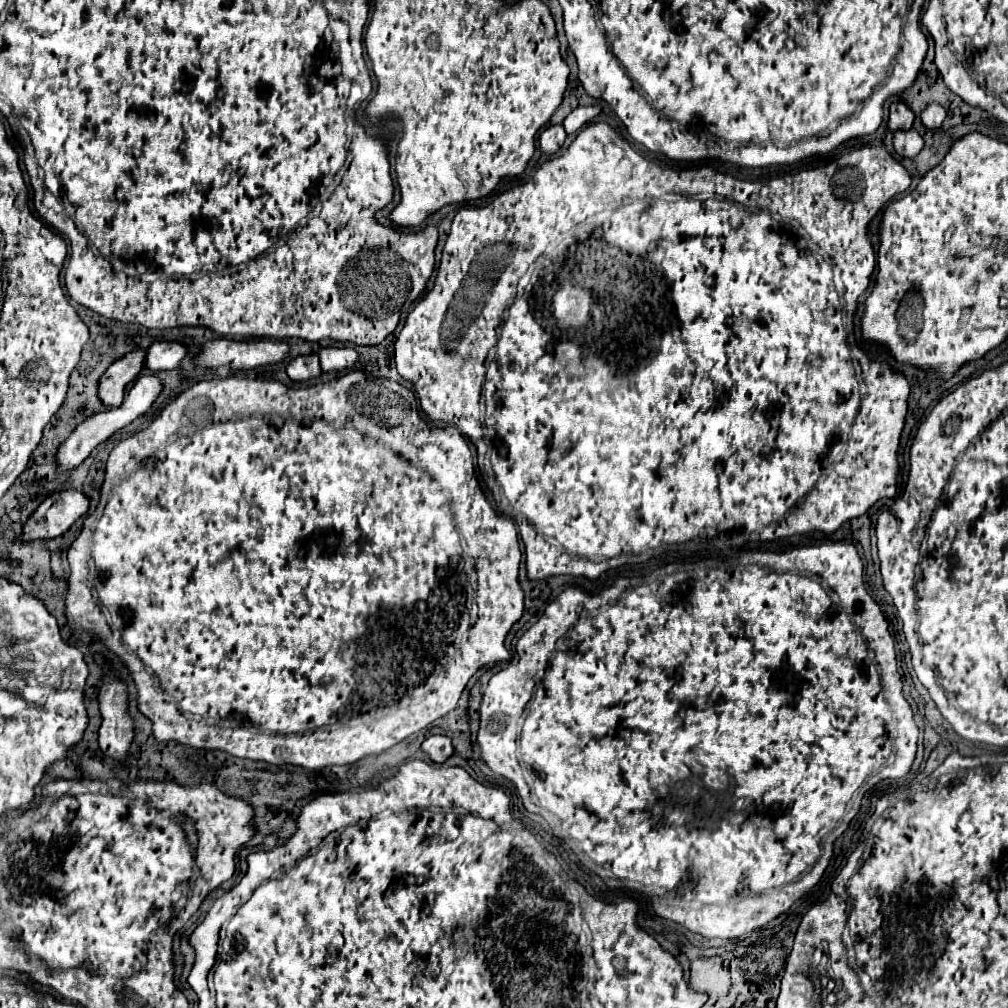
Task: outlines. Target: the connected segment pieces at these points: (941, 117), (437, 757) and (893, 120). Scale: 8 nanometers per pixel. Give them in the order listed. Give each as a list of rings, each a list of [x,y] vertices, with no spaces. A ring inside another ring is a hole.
[[[930,104],[922,112],[922,124],[930,130],[942,128],[942,122],[946,120],[946,110],[940,104]]]
[[[434,734],[422,742],[422,750],[434,760],[434,762],[444,762],[448,756],[452,756],[452,740],[442,734]]]
[[[898,102],[898,104],[890,106],[890,118],[888,118],[888,130],[890,132],[910,130],[912,122],[914,122],[914,112],[906,104]]]

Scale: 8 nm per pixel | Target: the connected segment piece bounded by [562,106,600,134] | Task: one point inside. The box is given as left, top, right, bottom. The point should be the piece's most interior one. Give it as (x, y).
(581, 116)

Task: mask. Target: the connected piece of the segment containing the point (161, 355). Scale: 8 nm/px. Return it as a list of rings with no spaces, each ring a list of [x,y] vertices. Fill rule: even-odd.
[[[154,342],[146,354],[146,366],[154,372],[172,370],[180,366],[188,352],[188,346],[182,342]]]

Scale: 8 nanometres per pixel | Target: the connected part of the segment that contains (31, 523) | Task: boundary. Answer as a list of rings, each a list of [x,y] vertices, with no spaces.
[[[62,490],[50,494],[38,510],[28,518],[24,526],[24,538],[54,538],[68,528],[88,512],[90,508],[90,498],[82,490]]]

